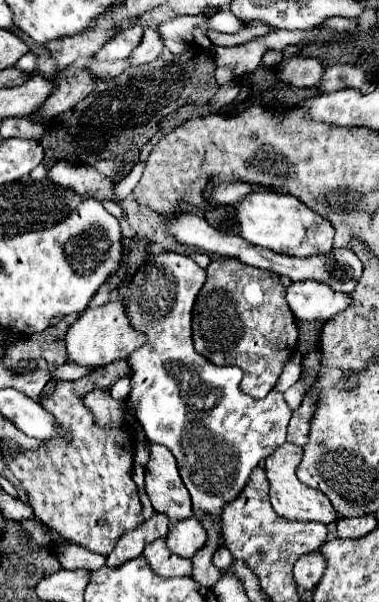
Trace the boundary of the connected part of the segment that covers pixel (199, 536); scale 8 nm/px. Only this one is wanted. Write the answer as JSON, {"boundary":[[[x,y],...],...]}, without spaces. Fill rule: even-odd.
{"boundary":[[[192,517],[174,521],[166,535],[168,549],[178,557],[186,557],[186,559],[190,559],[198,549],[202,549],[204,543],[206,543],[206,531]]]}

